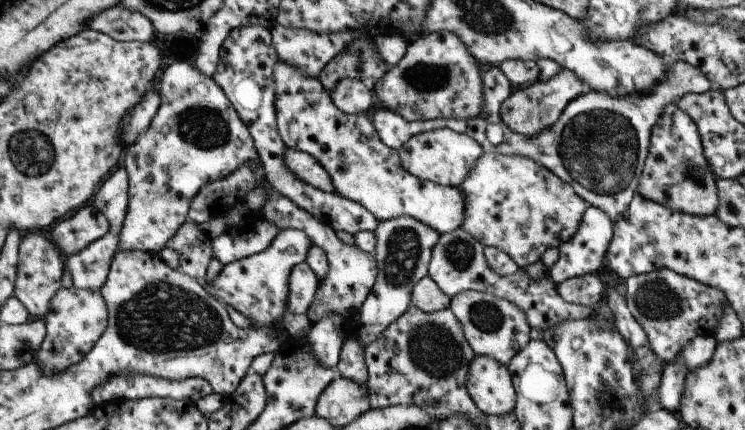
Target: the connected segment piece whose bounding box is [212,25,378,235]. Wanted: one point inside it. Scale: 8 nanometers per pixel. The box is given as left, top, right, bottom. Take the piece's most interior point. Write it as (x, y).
(244, 73)

